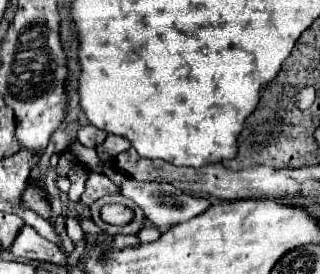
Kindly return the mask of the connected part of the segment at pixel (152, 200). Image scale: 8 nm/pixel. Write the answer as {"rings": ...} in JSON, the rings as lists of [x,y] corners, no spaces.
{"rings":[[[126,178],[120,184],[120,194],[134,200],[144,210],[146,218],[158,228],[186,222],[210,208],[206,198],[188,196],[170,184],[138,182],[134,178]]]}

